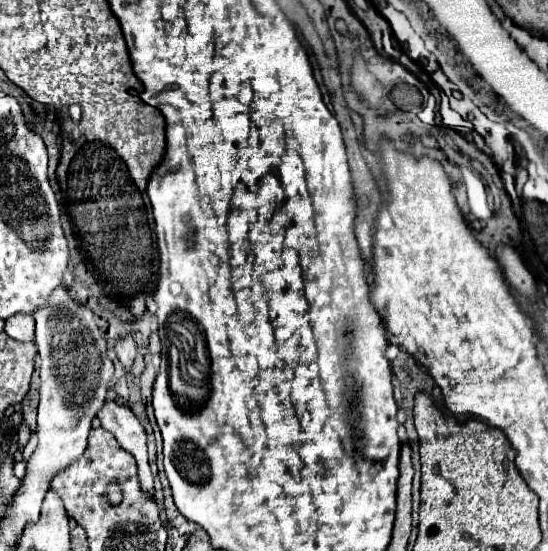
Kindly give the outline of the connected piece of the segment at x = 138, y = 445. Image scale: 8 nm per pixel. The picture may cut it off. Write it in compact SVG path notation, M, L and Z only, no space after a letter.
M109 401L99 411L101 427L115 435L119 445L127 449L137 459L139 469L139 483L145 493L153 491L153 477L147 461L147 433L139 419L133 415L133 411L125 405L119 405L115 401Z

